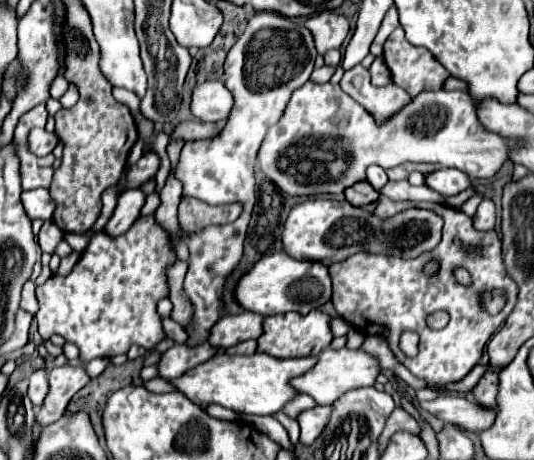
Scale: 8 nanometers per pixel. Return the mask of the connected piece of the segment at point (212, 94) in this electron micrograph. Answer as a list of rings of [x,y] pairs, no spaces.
[[[220,80],[202,82],[194,88],[191,112],[202,122],[218,122],[228,116],[232,108],[232,96]]]

